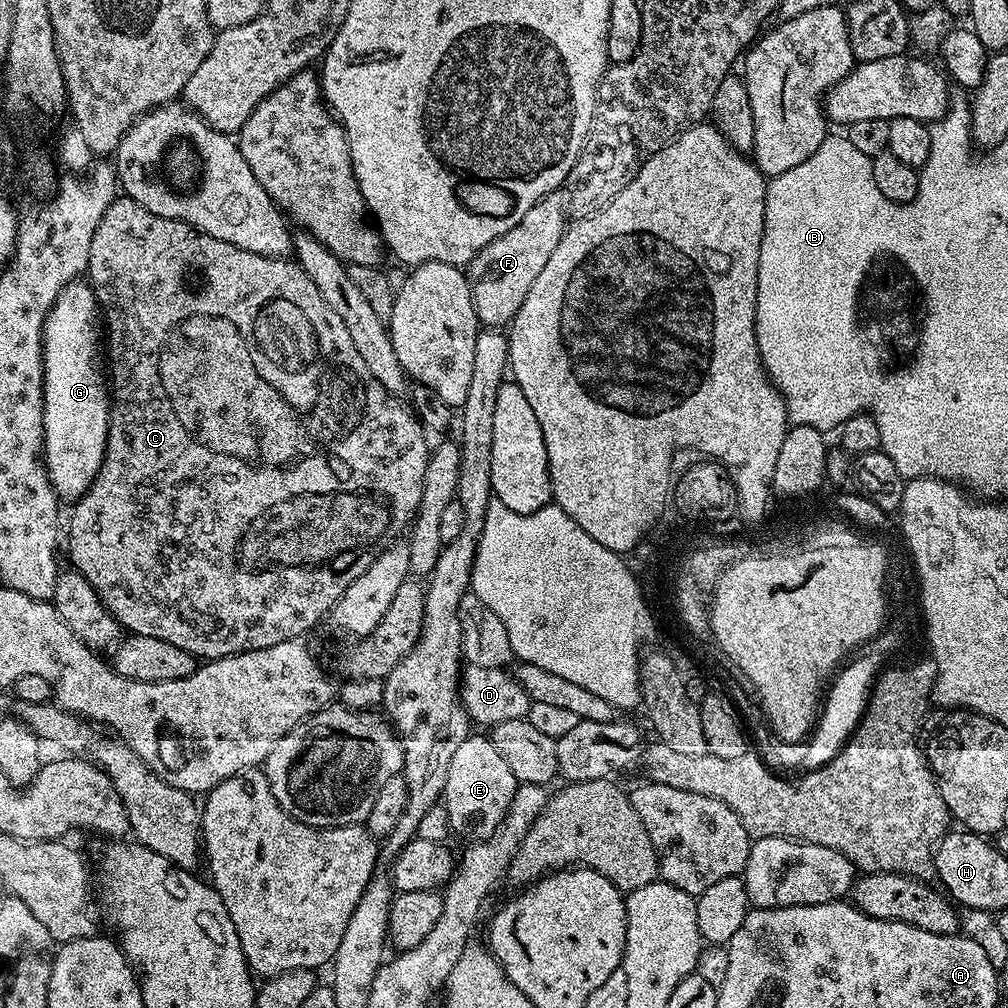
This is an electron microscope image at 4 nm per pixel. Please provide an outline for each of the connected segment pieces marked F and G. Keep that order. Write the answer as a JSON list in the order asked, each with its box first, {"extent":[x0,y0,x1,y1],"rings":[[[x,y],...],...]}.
[{"extent":[466,190,566,330],"rings":[[[557,190],[530,206],[514,230],[506,230],[506,234],[494,238],[494,242],[486,245],[467,265],[466,275],[472,285],[476,318],[484,328],[500,330],[511,325],[522,302],[526,302],[526,294],[530,294],[530,286],[534,286],[534,278],[542,274],[565,231],[566,196],[563,191]]]},{"extent":[44,282,110,502],"rings":[[[87,282],[67,284],[44,320],[44,467],[57,497],[75,502],[86,494],[104,461],[110,388],[102,367],[102,313]]]}]

